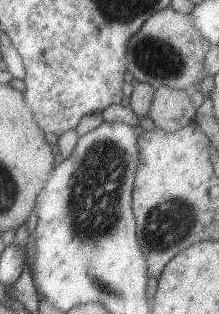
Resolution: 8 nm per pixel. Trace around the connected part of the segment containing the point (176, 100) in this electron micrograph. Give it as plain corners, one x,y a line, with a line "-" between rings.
164,85
155,89
149,117
157,128
175,133
195,123
196,109
190,91

